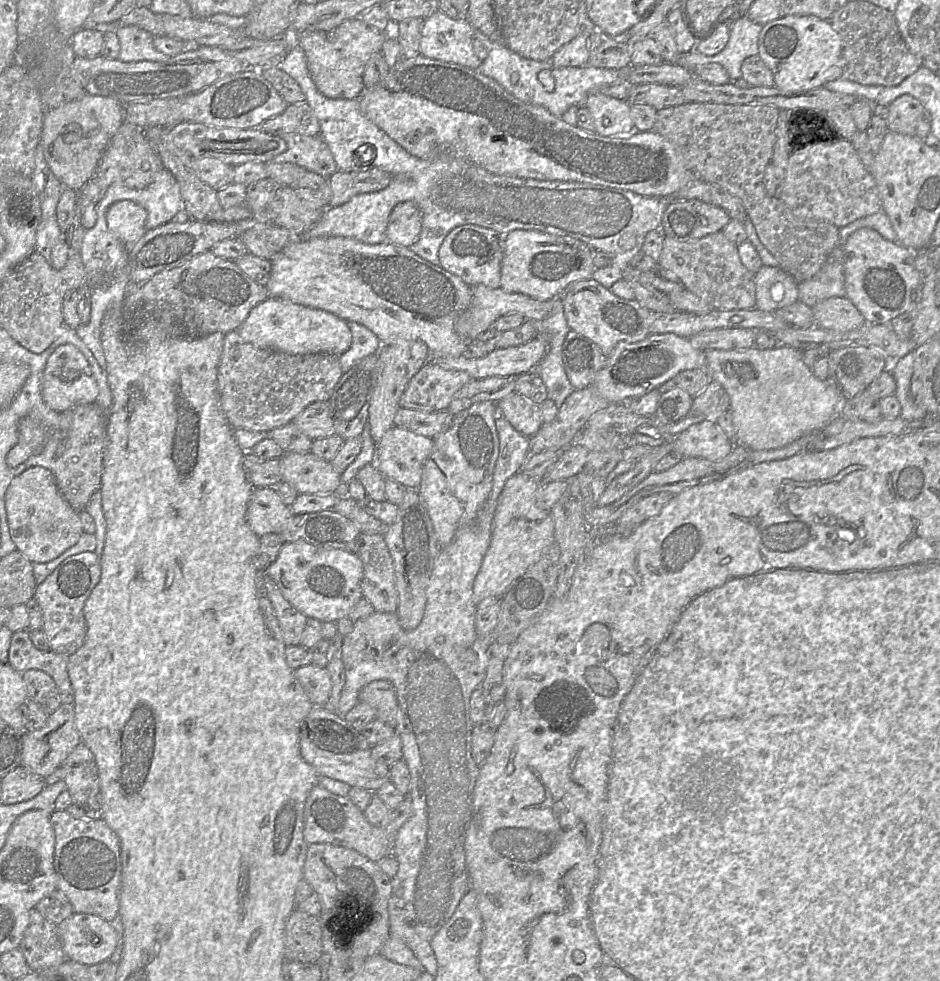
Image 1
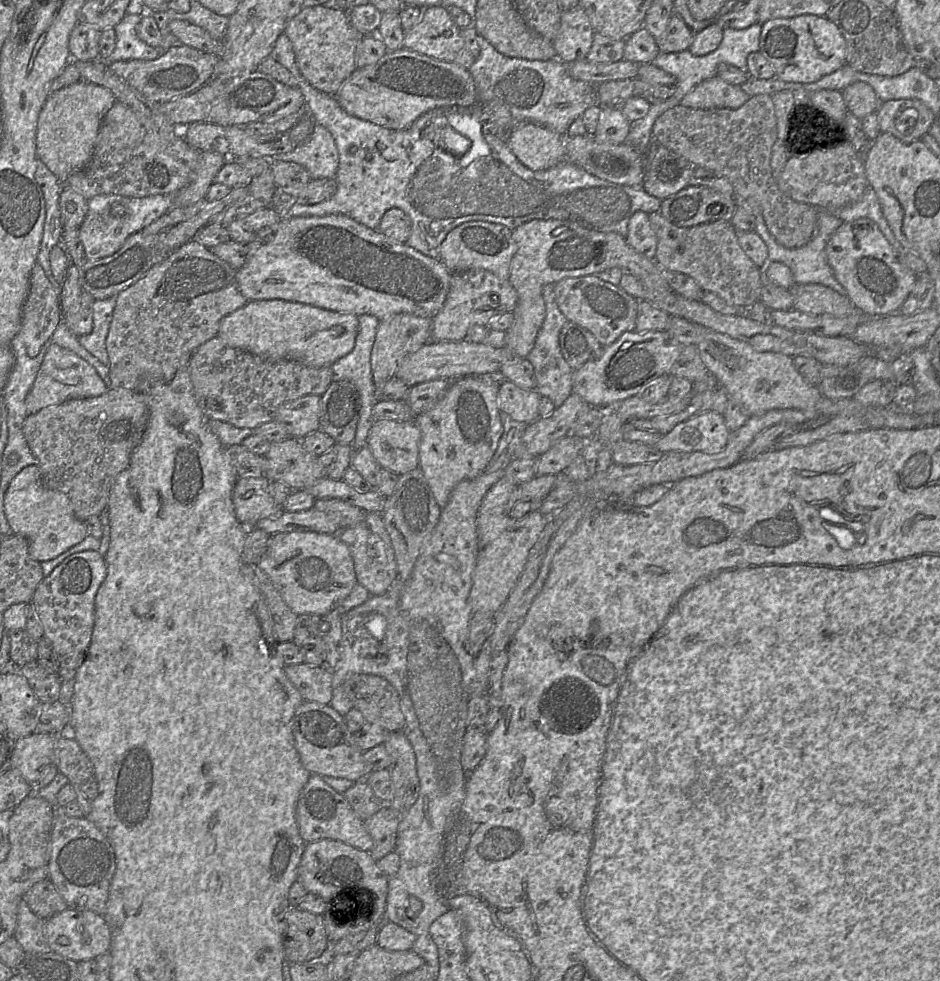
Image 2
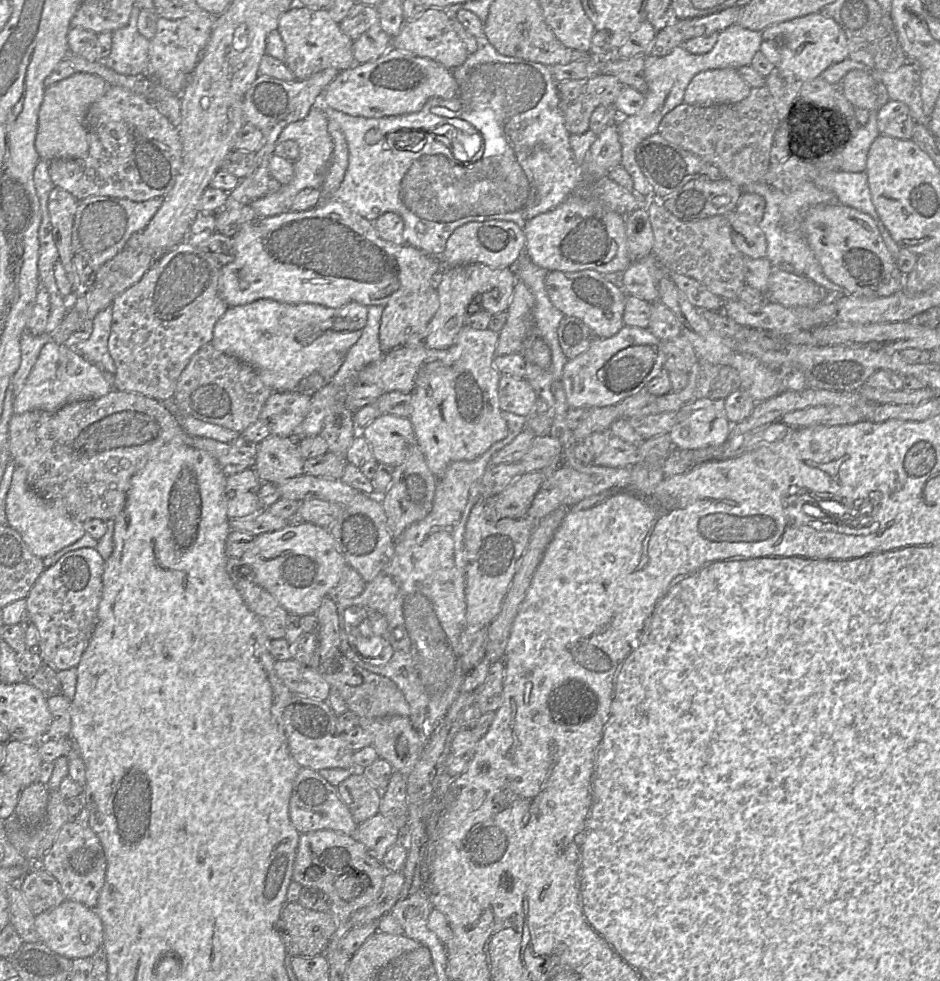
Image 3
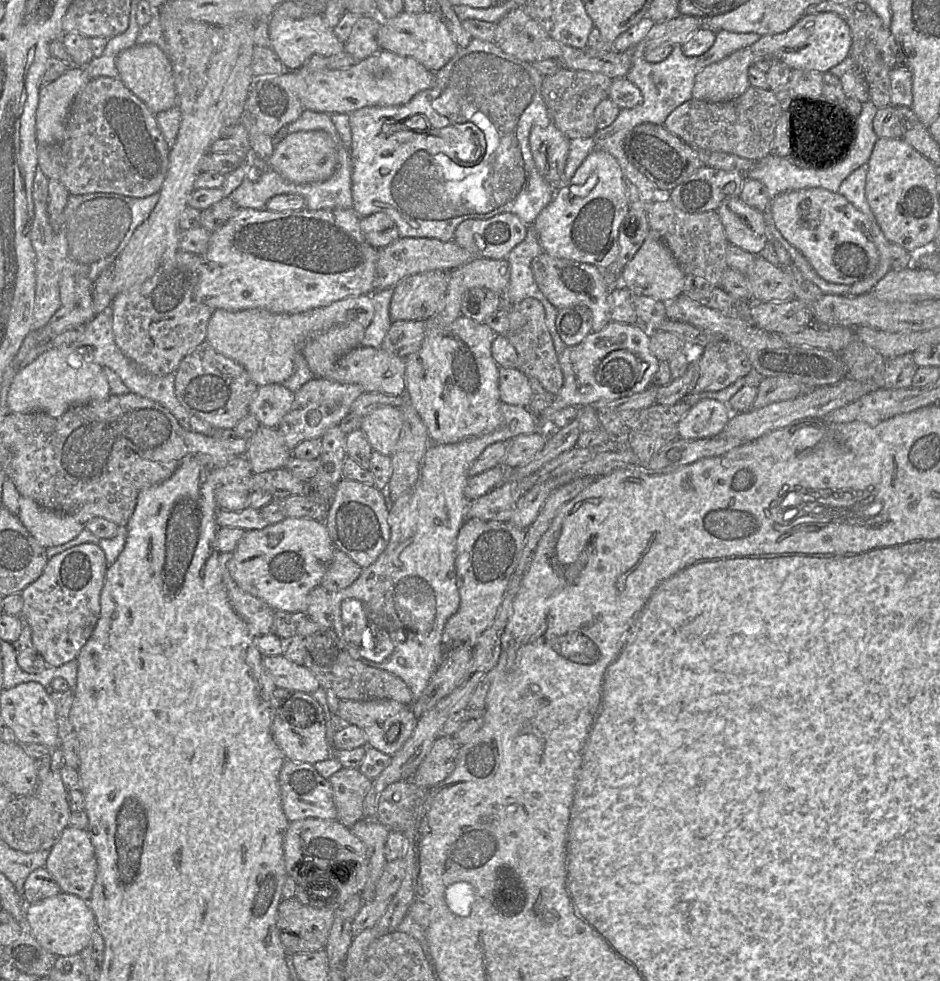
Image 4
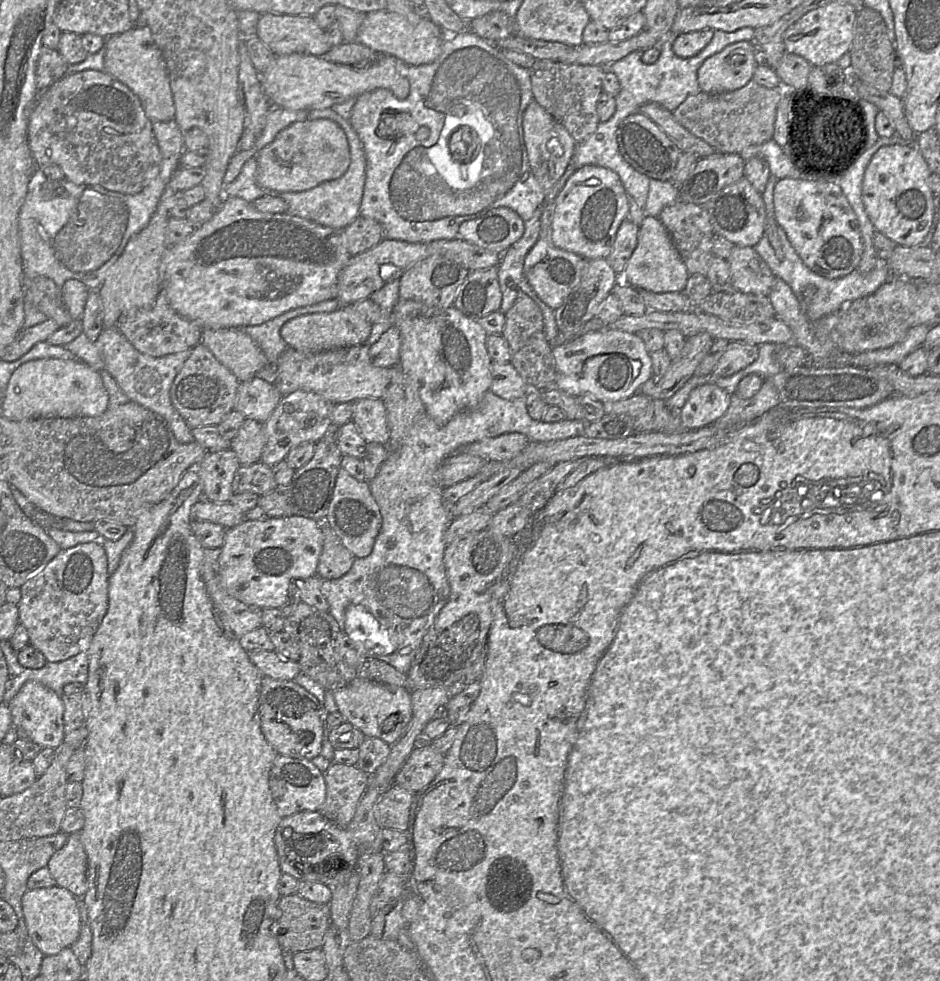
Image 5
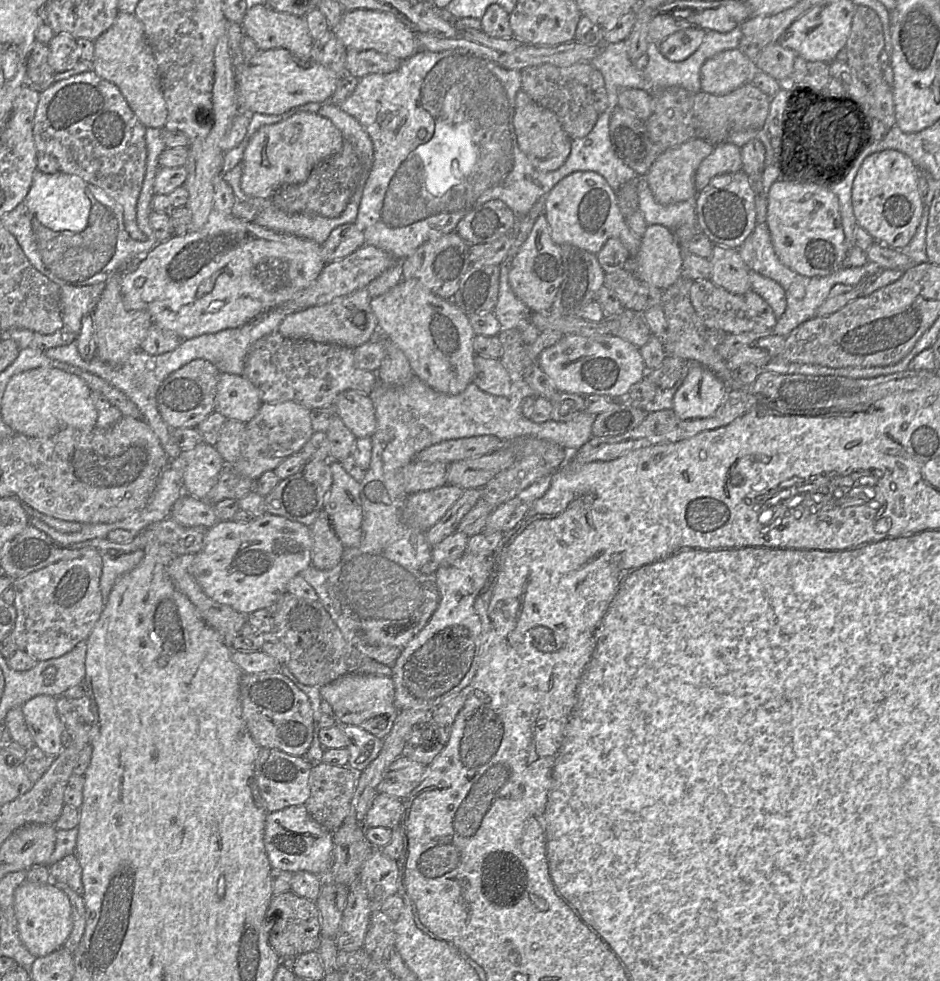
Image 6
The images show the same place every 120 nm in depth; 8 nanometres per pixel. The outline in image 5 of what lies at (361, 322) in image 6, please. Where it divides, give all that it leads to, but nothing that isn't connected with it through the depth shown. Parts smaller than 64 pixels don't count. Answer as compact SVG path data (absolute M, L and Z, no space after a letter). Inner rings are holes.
M352 304L340 305L330 313L313 313L295 317L287 321L280 329L283 340L298 351L305 353L365 345L372 323L361 315Z

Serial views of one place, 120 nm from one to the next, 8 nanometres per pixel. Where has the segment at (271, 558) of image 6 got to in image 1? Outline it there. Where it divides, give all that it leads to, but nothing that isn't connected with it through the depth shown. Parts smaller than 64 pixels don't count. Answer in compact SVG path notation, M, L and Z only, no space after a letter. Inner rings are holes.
M302 540L285 542L276 560L267 568L266 573L294 608L307 618L314 618L320 622L336 622L348 616L352 607L363 597L361 590L362 561L356 553L342 549L320 548Z

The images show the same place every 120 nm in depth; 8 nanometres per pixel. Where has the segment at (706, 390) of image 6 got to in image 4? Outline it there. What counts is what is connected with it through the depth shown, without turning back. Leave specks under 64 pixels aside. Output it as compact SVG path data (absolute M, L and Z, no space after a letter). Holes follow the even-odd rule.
M702 399L691 406L679 421L677 430L684 440L718 437L730 419L728 404L714 399Z

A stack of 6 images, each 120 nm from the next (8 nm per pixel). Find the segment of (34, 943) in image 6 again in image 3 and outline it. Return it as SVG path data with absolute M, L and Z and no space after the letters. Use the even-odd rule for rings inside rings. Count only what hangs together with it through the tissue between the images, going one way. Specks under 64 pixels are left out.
M65 900L60 905L35 916L35 927L44 943L53 952L70 960L91 958L103 948L103 924L96 911L85 905Z

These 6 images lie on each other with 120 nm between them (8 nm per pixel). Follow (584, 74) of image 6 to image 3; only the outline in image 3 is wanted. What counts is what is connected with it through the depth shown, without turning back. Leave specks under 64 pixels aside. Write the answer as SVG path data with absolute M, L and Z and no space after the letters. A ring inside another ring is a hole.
M612 75L558 82L559 108L570 134L589 130L590 117L601 105L613 105L625 87Z

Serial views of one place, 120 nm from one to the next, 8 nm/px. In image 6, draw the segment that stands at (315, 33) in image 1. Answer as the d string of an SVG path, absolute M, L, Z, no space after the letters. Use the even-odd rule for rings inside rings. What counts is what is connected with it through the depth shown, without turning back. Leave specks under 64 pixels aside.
M252 2L241 27L259 50L283 48L302 59L311 59L314 40L304 17L275 11L264 2Z

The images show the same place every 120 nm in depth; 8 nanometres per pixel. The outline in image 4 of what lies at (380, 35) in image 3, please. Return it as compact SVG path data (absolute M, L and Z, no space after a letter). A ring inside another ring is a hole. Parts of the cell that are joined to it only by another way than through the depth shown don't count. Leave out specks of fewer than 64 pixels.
M377 15L360 16L354 24L349 38L344 43L344 51L357 61L377 53L380 50L377 33L381 20Z

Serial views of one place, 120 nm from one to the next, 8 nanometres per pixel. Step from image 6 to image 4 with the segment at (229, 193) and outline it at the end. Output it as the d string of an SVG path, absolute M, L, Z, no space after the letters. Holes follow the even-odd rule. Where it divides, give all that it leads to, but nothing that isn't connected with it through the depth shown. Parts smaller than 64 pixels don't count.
M239 207L224 226L211 233L208 248L201 255L195 295L213 310L261 308L273 313L300 313L347 297L371 295L378 249L366 241L360 221L353 208L271 211Z

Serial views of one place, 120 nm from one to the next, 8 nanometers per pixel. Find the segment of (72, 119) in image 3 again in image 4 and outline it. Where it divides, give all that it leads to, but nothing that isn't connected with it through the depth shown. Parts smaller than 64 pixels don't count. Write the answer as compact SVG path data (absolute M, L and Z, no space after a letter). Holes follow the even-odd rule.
M72 66L58 79L40 87L36 110L38 144L53 145L64 139L70 106L90 80L82 67Z

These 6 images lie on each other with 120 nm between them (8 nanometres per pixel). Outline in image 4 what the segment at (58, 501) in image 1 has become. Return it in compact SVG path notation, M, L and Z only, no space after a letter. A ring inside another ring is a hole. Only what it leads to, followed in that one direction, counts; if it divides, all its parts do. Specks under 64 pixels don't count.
M23 496L19 497L17 516L43 548L65 544L77 537L85 528L72 517L46 509Z

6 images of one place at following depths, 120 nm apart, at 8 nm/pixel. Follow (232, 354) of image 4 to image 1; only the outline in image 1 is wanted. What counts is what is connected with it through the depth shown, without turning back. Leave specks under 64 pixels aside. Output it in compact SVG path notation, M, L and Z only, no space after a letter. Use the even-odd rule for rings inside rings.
M268 297L253 307L237 331L244 341L256 347L296 355L326 353L340 356L352 342L347 321L330 312L277 297Z

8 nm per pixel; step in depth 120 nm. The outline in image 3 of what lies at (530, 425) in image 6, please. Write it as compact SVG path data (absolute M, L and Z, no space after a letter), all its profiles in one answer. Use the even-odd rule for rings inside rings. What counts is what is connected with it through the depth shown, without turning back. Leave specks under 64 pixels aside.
M502 411L501 416L507 423L508 435L476 459L452 462L442 476L437 478L430 513L409 525L395 539L394 555L387 566L365 584L361 594L335 602L339 617L340 652L360 667L387 677L398 686L409 705L412 725L424 743L430 739L458 697L466 676L461 667L461 634L467 628L464 556L466 523L471 509L482 498L480 481L491 465L492 456L524 430L528 419L506 411Z

